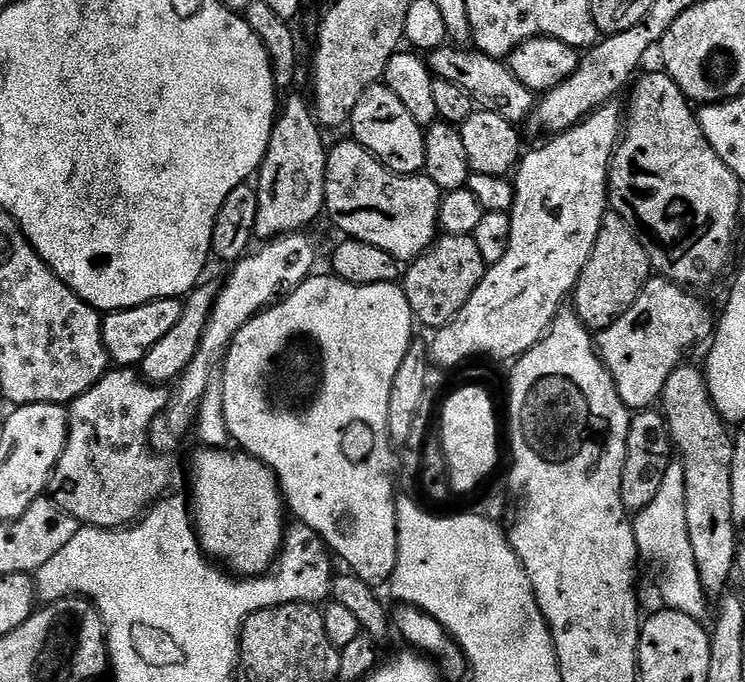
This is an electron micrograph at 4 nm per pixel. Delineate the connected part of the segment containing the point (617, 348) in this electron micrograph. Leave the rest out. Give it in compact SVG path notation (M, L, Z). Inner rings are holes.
M659 274L653 275L646 282L646 286L642 286L642 294L638 294L634 306L630 306L630 310L626 310L626 314L622 314L618 322L595 333L594 347L608 367L608 373L614 378L614 386L629 410L651 409L655 405L652 403L655 400L657 403L663 397L670 374L674 374L674 370L687 361L684 359L687 358L688 351L711 341L714 335L714 312L712 316L711 310L696 296L699 295L682 284L665 280Z

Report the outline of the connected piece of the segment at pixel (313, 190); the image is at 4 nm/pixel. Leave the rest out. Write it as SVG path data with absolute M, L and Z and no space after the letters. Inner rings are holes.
M300 96L283 101L266 158L260 164L258 181L258 222L255 239L260 242L277 240L291 232L304 232L319 216L325 215L324 195L326 194L326 166L329 145L324 145L325 133L316 122L313 105Z

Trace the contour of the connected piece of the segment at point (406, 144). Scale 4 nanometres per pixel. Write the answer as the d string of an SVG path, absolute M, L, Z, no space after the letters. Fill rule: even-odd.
M383 82L372 84L358 98L358 106L354 106L350 121L351 139L366 149L374 158L382 161L392 172L400 176L415 176L423 173L426 162L425 129L406 110L404 103L398 99Z

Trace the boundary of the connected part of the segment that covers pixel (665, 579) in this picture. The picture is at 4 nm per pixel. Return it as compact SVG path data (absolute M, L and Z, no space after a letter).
M673 462L668 467L666 478L662 478L662 486L654 502L650 502L646 510L635 513L632 529L641 557L645 561L653 560L660 567L660 596L664 599L663 607L673 608L700 623L707 621L707 616L708 619L710 616L710 598L704 593L698 576L698 562L694 562L694 550L690 547L690 534L686 524L686 474L683 464Z

